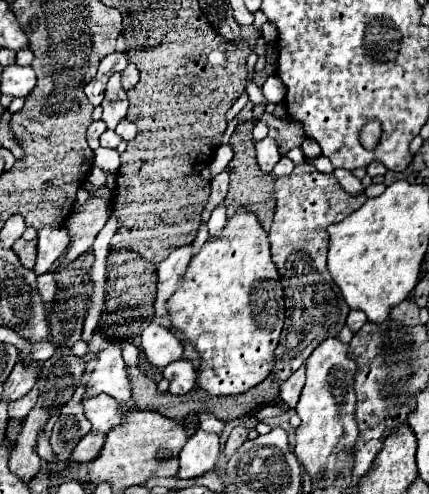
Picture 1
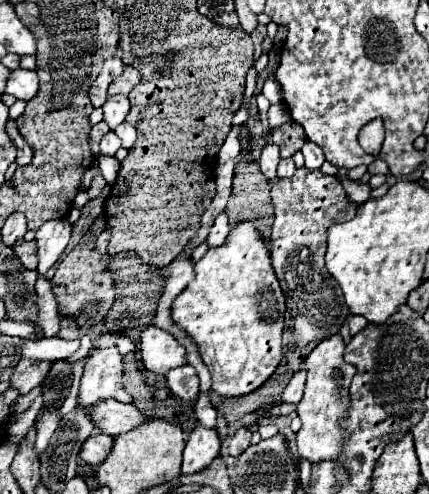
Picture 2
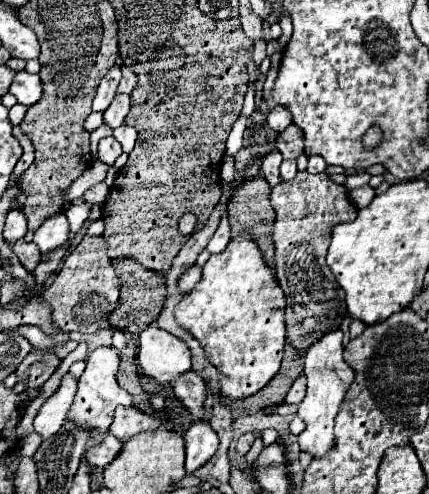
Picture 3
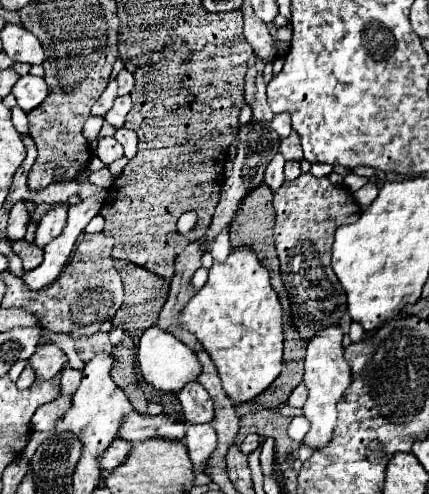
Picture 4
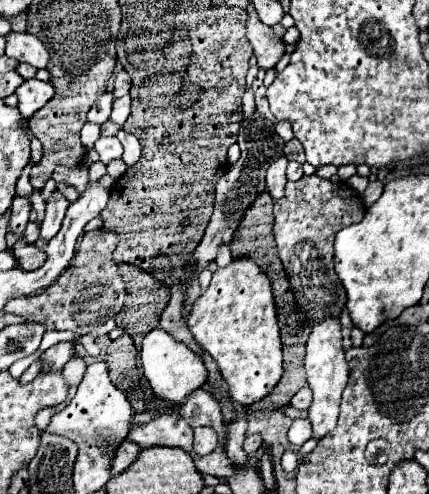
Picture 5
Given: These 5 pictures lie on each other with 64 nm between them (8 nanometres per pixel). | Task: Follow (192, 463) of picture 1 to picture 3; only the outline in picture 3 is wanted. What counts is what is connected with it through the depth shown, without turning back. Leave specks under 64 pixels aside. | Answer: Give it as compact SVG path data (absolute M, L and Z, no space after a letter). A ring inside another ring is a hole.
M194 422L186 434L186 474L202 468L218 450L218 436L208 422Z

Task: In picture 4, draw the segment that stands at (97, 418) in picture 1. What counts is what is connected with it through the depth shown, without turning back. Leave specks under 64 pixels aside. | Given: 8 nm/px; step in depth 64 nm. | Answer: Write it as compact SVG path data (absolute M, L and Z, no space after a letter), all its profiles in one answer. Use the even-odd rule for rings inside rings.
M136 410L124 414L120 428L118 428L118 436L128 442L140 442L140 440L152 438L152 436L184 440L184 432L186 432L186 424L182 424L182 422L176 422L164 414L144 416Z

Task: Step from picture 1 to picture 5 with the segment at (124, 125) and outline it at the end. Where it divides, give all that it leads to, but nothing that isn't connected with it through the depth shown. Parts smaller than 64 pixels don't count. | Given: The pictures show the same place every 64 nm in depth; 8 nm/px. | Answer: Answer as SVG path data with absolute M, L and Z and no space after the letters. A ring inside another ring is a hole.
M120 130L118 134L116 134L116 138L120 140L120 144L124 146L124 156L122 156L122 160L130 166L130 164L136 164L138 160L140 160L140 142L138 142L138 138L134 136L134 134L130 134L130 132L126 132L126 130Z

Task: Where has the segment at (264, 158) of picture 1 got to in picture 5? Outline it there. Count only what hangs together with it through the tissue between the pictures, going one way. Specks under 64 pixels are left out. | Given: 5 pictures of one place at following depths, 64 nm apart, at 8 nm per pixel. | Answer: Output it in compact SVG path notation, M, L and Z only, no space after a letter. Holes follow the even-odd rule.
M280 156L268 168L266 184L268 184L268 192L274 200L278 200L282 196L282 190L284 190L284 184L286 184L286 164L288 164L288 160L284 156Z

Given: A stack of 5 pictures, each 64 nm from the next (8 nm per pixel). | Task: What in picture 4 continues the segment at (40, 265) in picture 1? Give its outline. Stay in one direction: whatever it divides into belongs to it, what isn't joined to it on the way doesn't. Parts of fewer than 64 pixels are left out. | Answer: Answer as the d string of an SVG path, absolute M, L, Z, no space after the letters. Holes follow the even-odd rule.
M58 204L40 220L38 230L36 230L36 238L34 238L36 246L44 248L56 236L60 236L60 232L64 230L64 224L66 224L66 210L68 210L66 204Z

